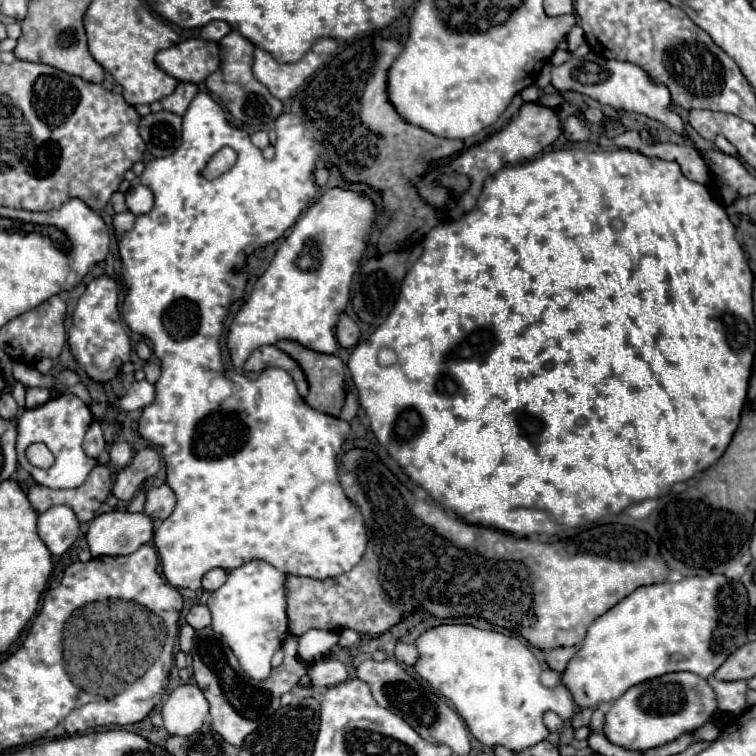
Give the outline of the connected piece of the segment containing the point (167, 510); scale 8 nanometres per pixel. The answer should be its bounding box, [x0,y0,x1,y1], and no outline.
[145,485,175,519]

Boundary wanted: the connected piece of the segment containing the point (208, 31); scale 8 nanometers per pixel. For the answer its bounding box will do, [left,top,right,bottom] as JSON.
[199,21,231,41]

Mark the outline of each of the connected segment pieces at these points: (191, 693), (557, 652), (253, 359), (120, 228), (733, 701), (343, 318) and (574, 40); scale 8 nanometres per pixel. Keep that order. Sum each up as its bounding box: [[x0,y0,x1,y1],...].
[[161,685,209,735],[545,647,577,671],[243,345,307,397],[113,211,135,235],[707,677,747,715],[337,313,359,349],[567,25,585,53]]

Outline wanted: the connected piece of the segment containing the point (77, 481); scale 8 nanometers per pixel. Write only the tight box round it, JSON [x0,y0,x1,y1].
[17,395,97,489]

